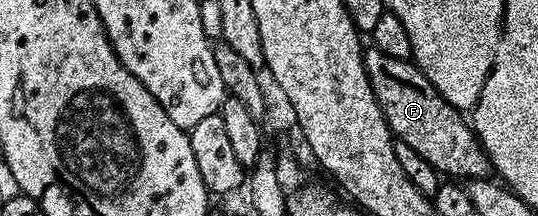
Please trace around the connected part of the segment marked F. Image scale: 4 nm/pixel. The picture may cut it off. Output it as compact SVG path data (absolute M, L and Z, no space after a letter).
M373 48L367 49L364 57L372 92L380 104L380 112L384 112L384 120L391 134L397 141L410 145L415 152L420 152L420 156L424 156L424 160L428 160L428 164L432 164L439 175L449 176L454 180L491 177L490 157L474 134L467 115L448 100L444 100L444 96L440 96L428 76L424 76L424 72L413 61L384 56L384 52Z

